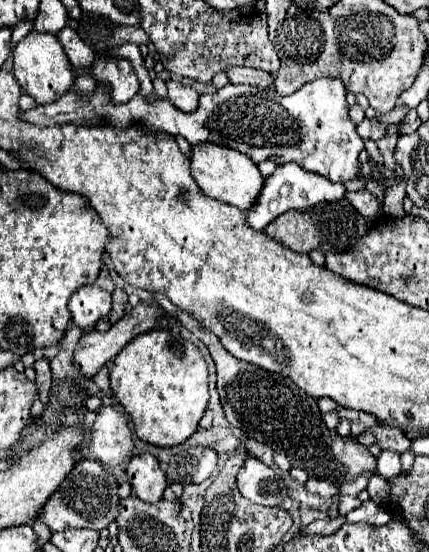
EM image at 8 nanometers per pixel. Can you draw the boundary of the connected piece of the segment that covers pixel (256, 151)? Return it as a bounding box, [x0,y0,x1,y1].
[20,78,364,182]

